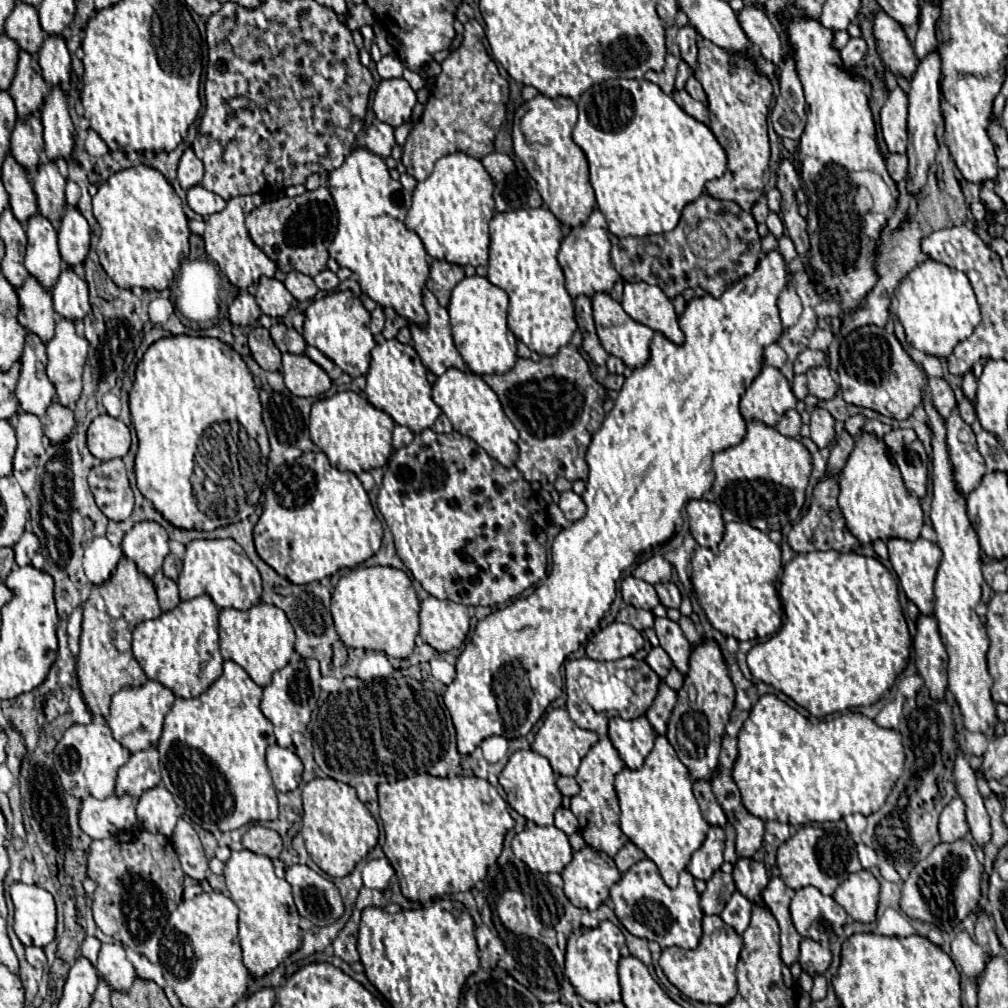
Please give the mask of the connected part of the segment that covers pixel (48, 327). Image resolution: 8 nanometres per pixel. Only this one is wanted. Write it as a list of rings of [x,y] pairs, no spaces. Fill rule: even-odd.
[[[28,278],[24,286],[18,290],[20,298],[20,314],[18,322],[32,334],[40,336],[40,340],[46,344],[52,340],[54,324],[56,324],[56,312],[52,308],[52,296],[48,290],[44,290],[36,278]]]

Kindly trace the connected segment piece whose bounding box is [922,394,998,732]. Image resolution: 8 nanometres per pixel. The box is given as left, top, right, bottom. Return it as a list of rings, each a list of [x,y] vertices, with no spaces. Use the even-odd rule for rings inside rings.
[[[928,394],[924,396],[924,410],[930,420],[932,432],[932,464],[934,464],[934,496],[932,496],[932,526],[938,534],[938,546],[942,550],[942,562],[934,582],[934,616],[938,620],[940,636],[948,652],[948,690],[954,694],[960,712],[964,716],[964,728],[968,732],[986,732],[990,726],[998,722],[996,708],[990,696],[992,676],[986,666],[988,652],[988,636],[986,628],[974,612],[980,602],[980,586],[982,586],[982,554],[976,538],[976,530],[972,528],[966,516],[966,498],[958,490],[954,480],[952,462],[948,458],[946,446],[946,422],[940,418],[938,410],[932,406]]]

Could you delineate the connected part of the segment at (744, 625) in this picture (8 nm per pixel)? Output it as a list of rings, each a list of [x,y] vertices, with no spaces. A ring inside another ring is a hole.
[[[728,522],[718,550],[696,548],[692,556],[694,594],[710,624],[736,640],[756,640],[772,636],[782,624],[782,604],[776,592],[778,572],[782,570],[780,548],[766,532],[744,522]]]

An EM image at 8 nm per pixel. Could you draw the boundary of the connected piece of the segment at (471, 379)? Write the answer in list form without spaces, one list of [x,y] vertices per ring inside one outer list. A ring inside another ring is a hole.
[[[448,368],[436,378],[432,386],[432,400],[442,408],[442,412],[452,422],[454,430],[470,436],[478,446],[482,446],[492,458],[504,466],[512,466],[518,456],[518,430],[506,418],[496,392],[474,372],[464,372],[458,368]]]

